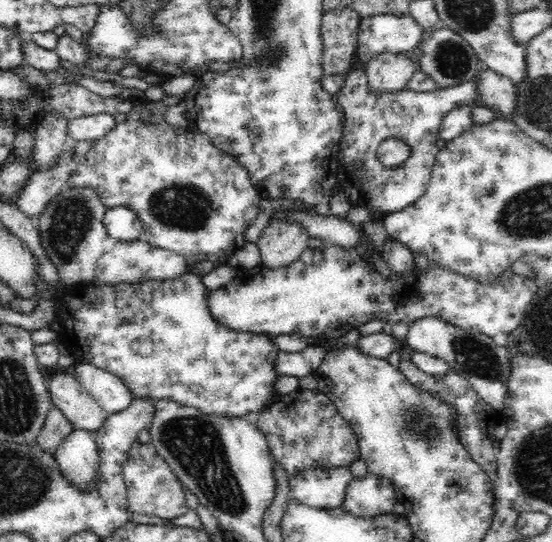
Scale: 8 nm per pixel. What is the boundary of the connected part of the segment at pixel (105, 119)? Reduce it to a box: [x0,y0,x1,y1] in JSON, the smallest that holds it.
[67,112,117,143]

